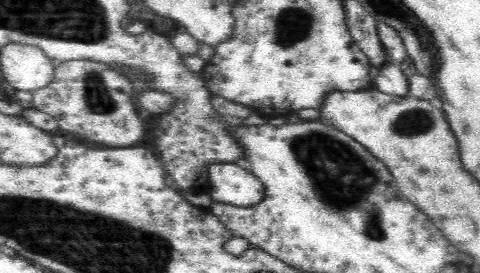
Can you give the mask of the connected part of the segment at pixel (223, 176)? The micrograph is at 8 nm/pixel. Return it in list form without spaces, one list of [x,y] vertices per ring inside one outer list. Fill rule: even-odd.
[[[212,163],[208,165],[206,192],[217,203],[253,208],[264,199],[265,187],[260,178],[237,163]]]

